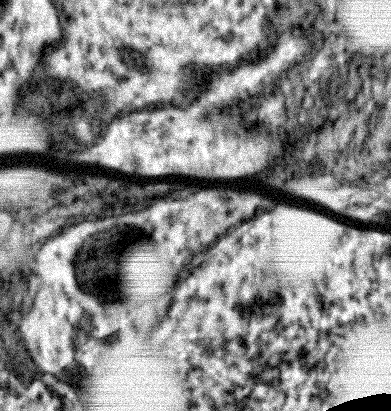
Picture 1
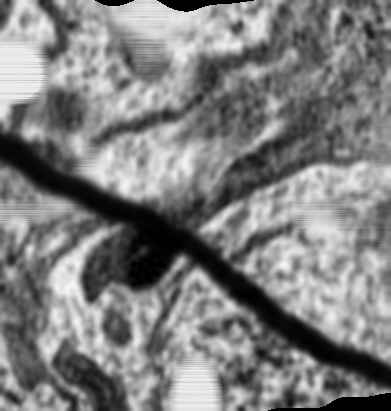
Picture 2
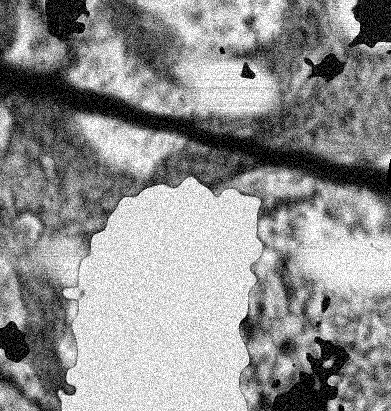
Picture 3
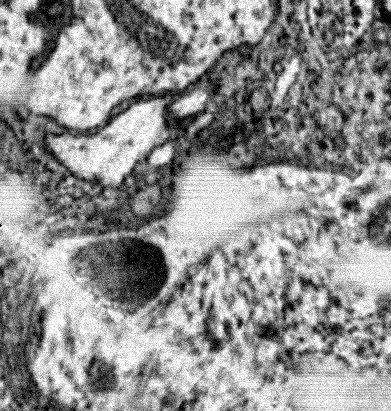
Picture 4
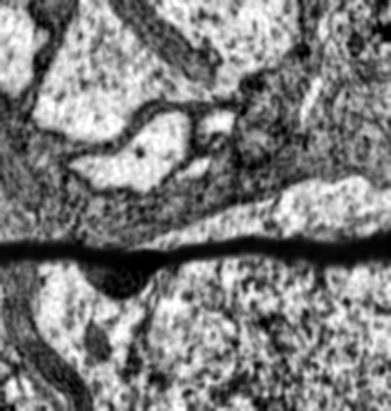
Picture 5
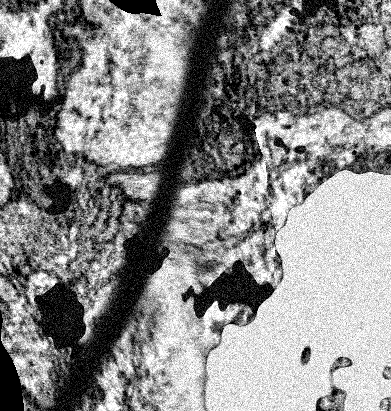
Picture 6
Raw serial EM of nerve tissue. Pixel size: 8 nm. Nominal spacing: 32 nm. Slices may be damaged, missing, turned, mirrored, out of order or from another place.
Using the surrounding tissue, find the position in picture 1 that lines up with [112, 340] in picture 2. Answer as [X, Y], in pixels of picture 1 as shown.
[102, 343]

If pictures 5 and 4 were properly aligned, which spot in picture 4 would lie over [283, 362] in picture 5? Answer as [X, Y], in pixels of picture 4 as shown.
[294, 366]

